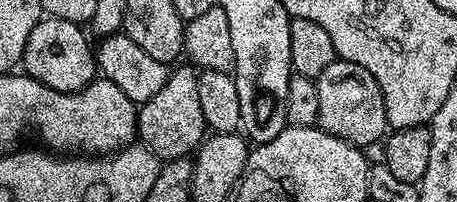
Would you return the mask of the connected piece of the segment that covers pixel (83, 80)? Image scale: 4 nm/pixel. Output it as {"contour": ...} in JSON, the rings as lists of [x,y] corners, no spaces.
{"contour":[[[41,16],[34,31],[30,31],[30,39],[26,41],[23,72],[54,91],[82,92],[91,81],[97,80],[98,66],[93,46],[88,46],[89,34],[84,34],[80,29],[83,28],[70,19]]]}

